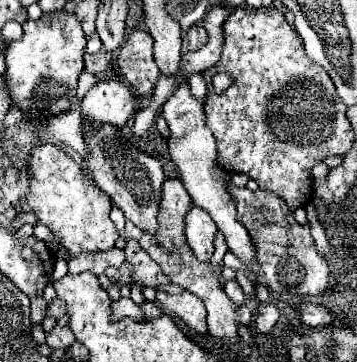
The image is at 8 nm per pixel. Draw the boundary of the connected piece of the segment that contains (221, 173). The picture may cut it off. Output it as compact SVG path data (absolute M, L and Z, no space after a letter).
M186 79L176 85L176 91L164 103L162 115L168 121L168 129L170 129L170 139L168 139L170 157L180 169L180 181L186 187L186 191L190 193L192 203L196 207L204 209L212 217L218 231L226 239L228 251L234 253L246 265L246 269L252 269L256 263L256 249L254 249L252 237L248 237L246 227L236 219L236 205L226 187L228 173L216 161L216 141L214 141L212 131L206 127L204 107L196 97L192 97L190 85L186 83Z

